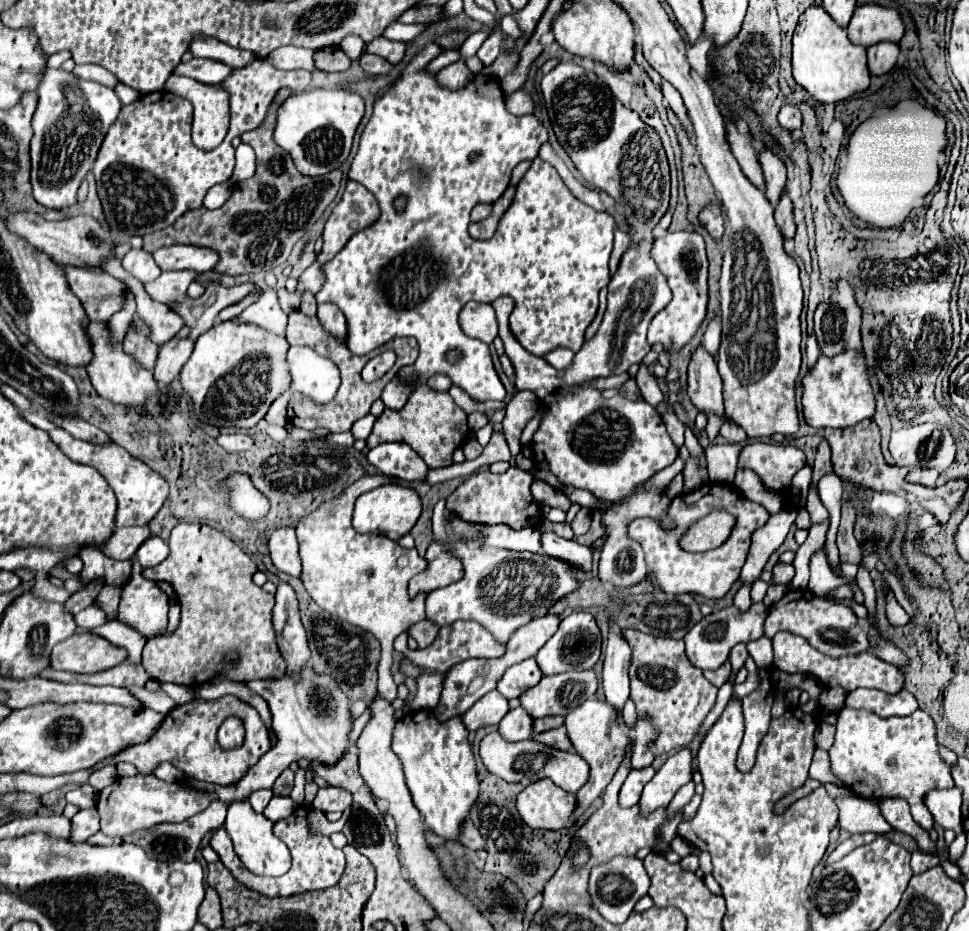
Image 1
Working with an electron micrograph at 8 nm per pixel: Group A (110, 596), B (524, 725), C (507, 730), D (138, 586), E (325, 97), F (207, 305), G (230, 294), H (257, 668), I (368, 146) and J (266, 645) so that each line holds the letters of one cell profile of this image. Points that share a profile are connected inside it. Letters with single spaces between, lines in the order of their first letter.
A
B C
D
E
F G
H J
I

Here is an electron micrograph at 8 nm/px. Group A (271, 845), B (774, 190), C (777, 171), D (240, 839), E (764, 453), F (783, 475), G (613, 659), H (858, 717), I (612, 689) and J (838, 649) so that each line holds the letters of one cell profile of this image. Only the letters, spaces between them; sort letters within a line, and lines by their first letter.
A D
B C
E F
G I
H
J

